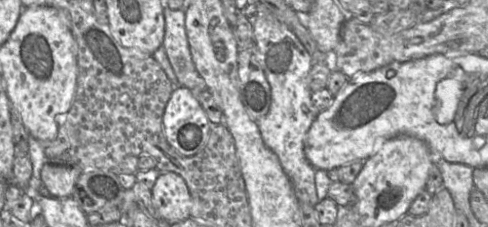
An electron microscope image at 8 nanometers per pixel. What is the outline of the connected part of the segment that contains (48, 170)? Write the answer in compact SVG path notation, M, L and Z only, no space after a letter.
M46 162L41 170L41 180L53 197L68 198L81 173L78 167Z

